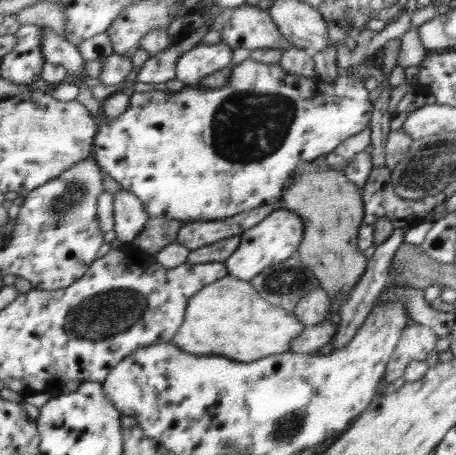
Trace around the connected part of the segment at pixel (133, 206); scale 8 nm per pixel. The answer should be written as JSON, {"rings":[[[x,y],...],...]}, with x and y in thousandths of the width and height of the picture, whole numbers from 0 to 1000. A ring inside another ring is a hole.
{"rings":[[[281,415],[248,424],[248,466],[252,470],[248,510],[270,536],[289,536],[329,477],[305,433]]]}

